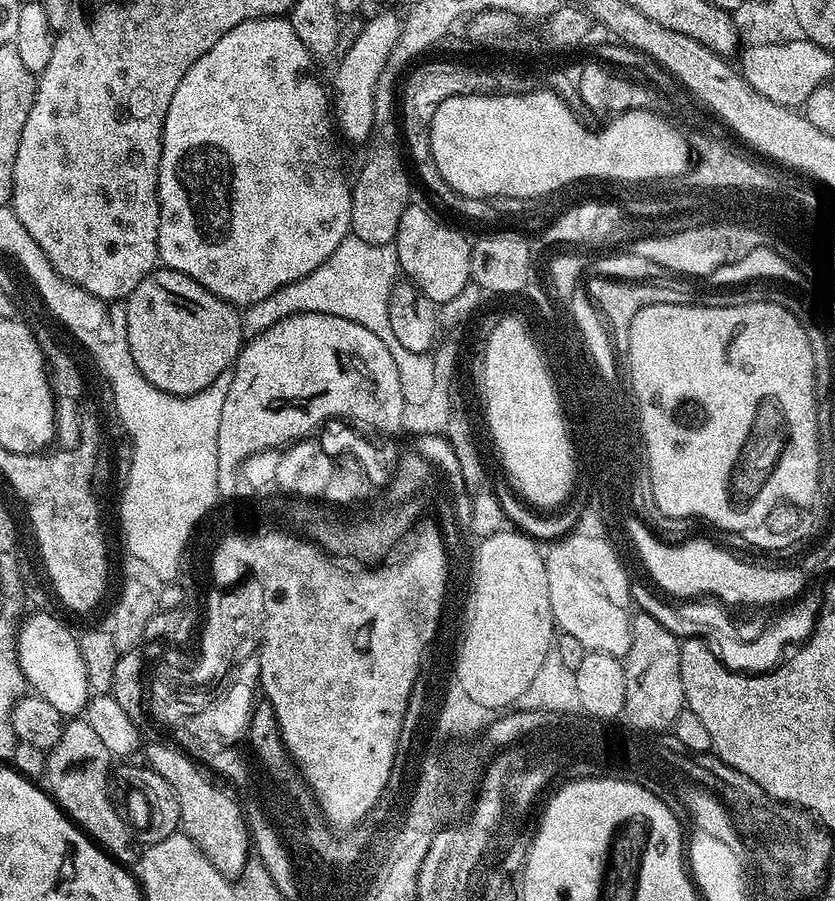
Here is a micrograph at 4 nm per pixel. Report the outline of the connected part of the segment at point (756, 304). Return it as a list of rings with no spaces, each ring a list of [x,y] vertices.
[[[757,298],[749,305],[721,308],[708,308],[702,304],[648,305],[638,310],[629,323],[626,359],[632,367],[630,380],[634,384],[634,390],[640,392],[642,422],[644,428],[648,428],[650,482],[654,502],[658,502],[658,510],[662,514],[691,518],[697,522],[705,520],[716,528],[744,534],[763,522],[770,510],[774,510],[776,500],[780,500],[780,496],[788,496],[788,500],[808,500],[808,496],[812,496],[812,488],[816,487],[816,431],[819,429],[816,423],[815,378],[812,374],[811,359],[807,357],[807,349],[803,345],[799,320],[786,307],[773,303],[768,298]]]

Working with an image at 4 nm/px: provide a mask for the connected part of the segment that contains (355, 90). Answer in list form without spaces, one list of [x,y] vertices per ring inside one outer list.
[[[380,12],[364,22],[358,34],[347,50],[339,57],[338,68],[334,74],[334,90],[332,89],[332,116],[337,131],[350,142],[360,144],[366,141],[374,126],[376,114],[375,95],[377,80],[386,70],[389,54],[397,44],[400,33],[401,17],[392,12]]]

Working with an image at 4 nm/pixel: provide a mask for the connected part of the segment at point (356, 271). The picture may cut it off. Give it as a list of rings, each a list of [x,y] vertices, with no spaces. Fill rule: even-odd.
[[[348,235],[346,239],[310,274],[282,286],[278,293],[280,316],[293,316],[299,312],[317,312],[334,314],[338,318],[350,318],[358,326],[366,326],[370,334],[378,334],[398,366],[402,382],[402,398],[407,397],[413,404],[428,399],[432,386],[432,368],[428,361],[422,360],[422,353],[411,353],[404,349],[402,343],[394,336],[387,314],[388,298],[398,278],[396,250],[392,244],[371,244],[362,242],[362,238]]]

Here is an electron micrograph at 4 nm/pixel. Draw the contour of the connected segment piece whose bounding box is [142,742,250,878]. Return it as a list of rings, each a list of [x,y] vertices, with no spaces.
[[[172,742],[167,744],[148,744],[142,748],[143,763],[154,769],[178,794],[180,807],[180,828],[185,836],[203,850],[205,858],[217,868],[223,876],[229,878],[243,877],[248,866],[248,828],[246,812],[228,792],[215,788],[206,777],[200,773],[201,765],[187,754],[183,748]]]

